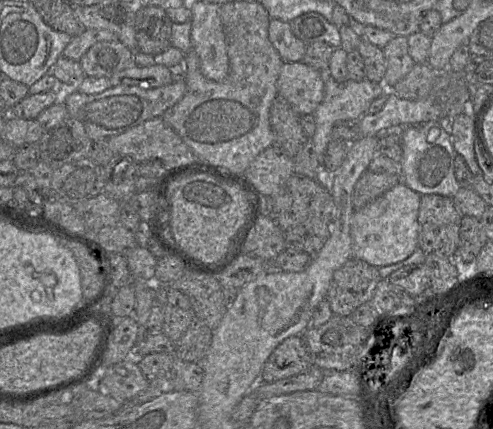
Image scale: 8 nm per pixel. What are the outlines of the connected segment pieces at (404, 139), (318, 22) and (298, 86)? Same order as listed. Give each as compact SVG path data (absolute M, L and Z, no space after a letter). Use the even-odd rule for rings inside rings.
M429 121L400 131L402 157L398 163L401 180L419 195L438 194L453 198L459 190L454 173L456 152L451 144L451 121Z
M309 12L290 22L293 33L306 45L324 42L336 49L341 47L339 27L319 13Z
M303 61L284 62L277 88L278 95L300 115L314 113L324 97L324 72Z

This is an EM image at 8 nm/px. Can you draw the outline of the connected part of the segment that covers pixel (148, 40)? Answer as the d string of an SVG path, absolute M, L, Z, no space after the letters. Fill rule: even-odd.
M144 5L135 15L135 32L138 52L157 55L171 46L173 22L158 5Z

